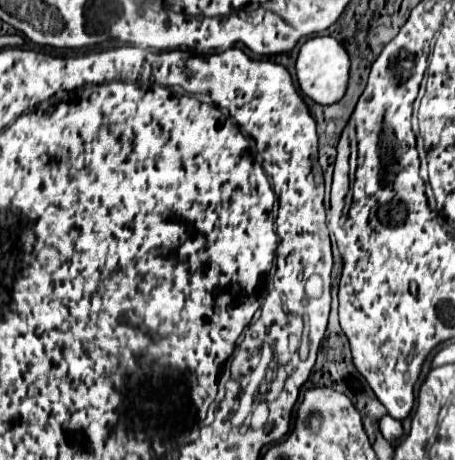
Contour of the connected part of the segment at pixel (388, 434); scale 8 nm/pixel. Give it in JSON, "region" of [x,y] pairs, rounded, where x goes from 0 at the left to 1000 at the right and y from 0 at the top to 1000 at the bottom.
{"region":[[[842,902],[842,907],[833,911],[833,928],[837,928],[837,941],[842,941],[842,950],[846,950],[851,959],[868,959],[868,954],[877,954],[877,950],[886,946],[881,920],[877,920],[873,911],[864,911],[859,902]]]}

